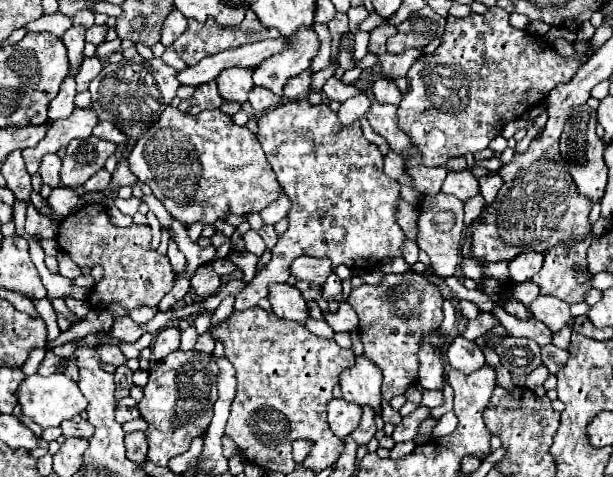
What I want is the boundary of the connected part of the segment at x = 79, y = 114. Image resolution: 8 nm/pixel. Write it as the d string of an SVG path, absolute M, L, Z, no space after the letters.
M75 107L73 113L67 119L59 119L51 123L47 135L35 145L25 149L25 167L33 175L37 173L43 155L57 153L59 147L67 147L73 139L87 139L93 131L93 127L99 123L99 117L93 107L81 109Z

